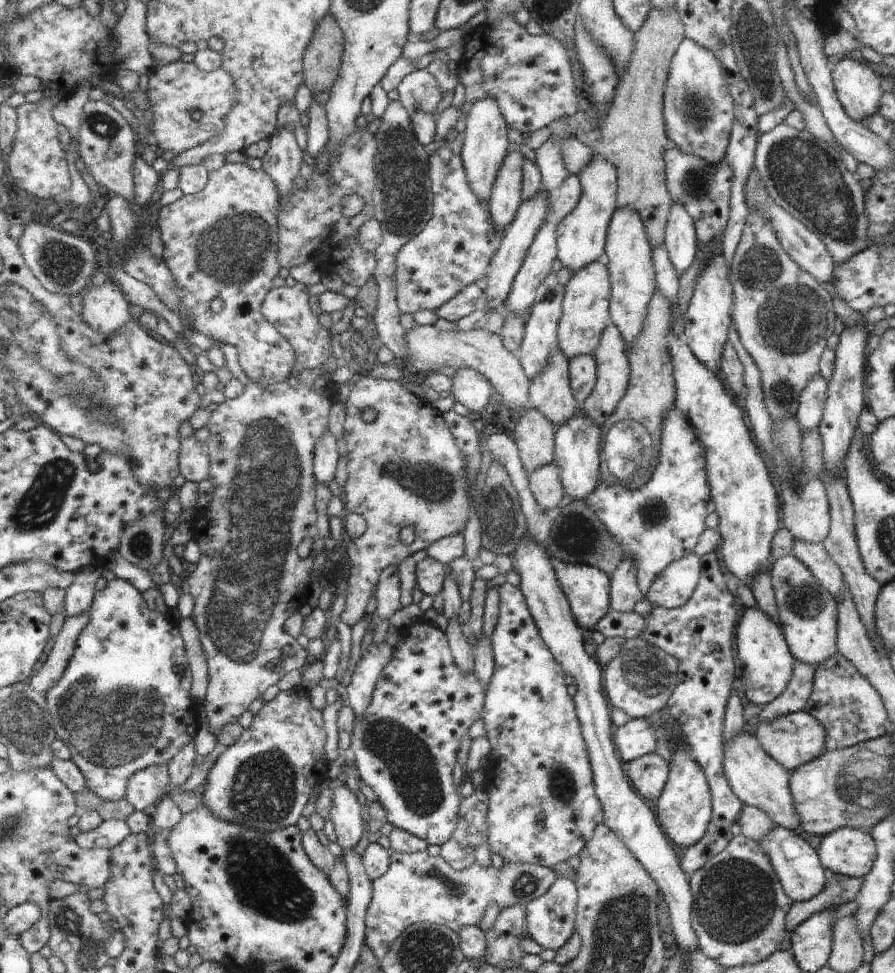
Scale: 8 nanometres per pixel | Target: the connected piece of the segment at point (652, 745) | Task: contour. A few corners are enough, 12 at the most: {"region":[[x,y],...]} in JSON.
{"region":[[648,718],[620,727],[617,742],[628,764],[657,753]]}

